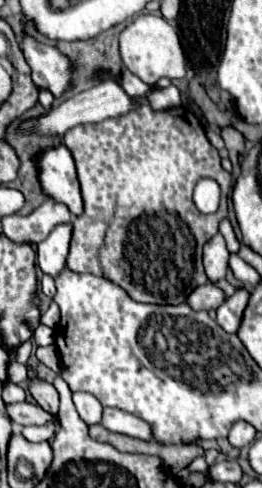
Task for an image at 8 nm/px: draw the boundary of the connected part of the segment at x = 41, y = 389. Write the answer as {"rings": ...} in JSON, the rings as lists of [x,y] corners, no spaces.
{"rings":[[[30,370],[28,376],[30,376],[30,378],[28,378],[28,380],[30,380],[30,392],[32,392],[32,396],[36,398],[36,402],[38,402],[48,414],[58,416],[60,396],[58,396],[56,388],[54,388],[52,384],[48,384],[48,382],[38,380],[38,376],[36,376],[34,370]]]}

